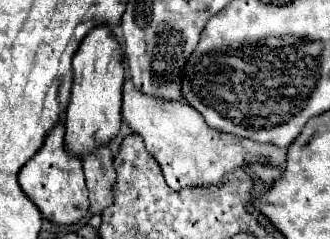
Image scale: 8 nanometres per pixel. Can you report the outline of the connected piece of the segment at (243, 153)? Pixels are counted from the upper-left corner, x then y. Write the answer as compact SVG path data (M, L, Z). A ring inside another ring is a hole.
M131 79L123 85L123 119L133 129L133 133L141 135L147 151L157 159L163 169L165 181L171 189L179 191L191 185L221 185L223 177L239 167L247 167L251 163L269 163L277 167L285 167L287 149L279 149L271 143L255 143L251 139L243 139L237 135L229 135L217 131L205 123L199 111L191 109L187 101L165 101L151 99L141 91L135 91Z

